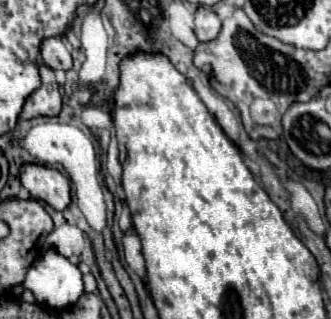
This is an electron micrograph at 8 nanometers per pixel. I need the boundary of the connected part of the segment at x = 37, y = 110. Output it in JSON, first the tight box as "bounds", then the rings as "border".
{"bounds":[22,66,62,120],"border":[[[42,66],[40,76],[42,86],[30,94],[30,98],[22,108],[22,118],[26,120],[36,116],[58,116],[62,110],[62,94],[54,78],[54,72],[48,66]]]}

